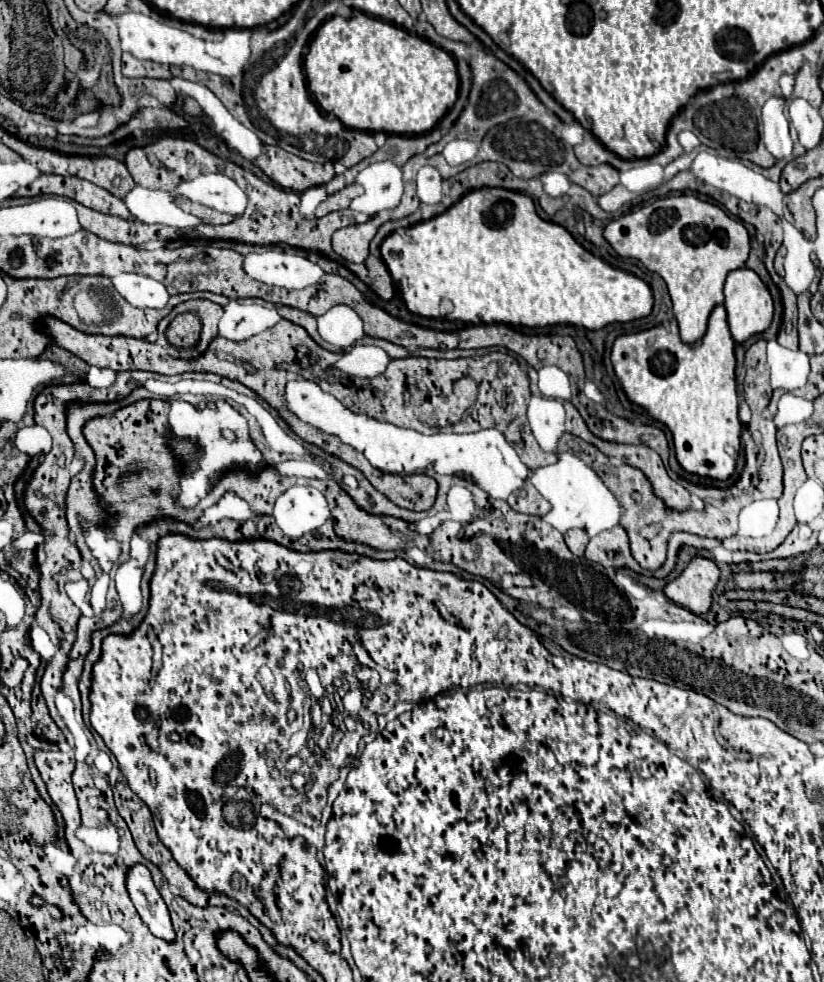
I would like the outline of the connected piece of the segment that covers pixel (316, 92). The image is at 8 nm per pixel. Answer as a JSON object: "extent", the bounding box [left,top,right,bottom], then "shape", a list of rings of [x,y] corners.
{"extent":[305,12,459,136],"shape":[[[353,12],[349,18],[333,16],[319,26],[305,56],[305,76],[309,90],[323,112],[337,116],[343,126],[363,132],[385,132],[403,136],[419,136],[431,132],[451,110],[459,90],[455,60],[445,50],[439,50],[439,46],[431,46],[431,42],[421,40],[419,36],[395,24],[371,18],[363,12]]]}

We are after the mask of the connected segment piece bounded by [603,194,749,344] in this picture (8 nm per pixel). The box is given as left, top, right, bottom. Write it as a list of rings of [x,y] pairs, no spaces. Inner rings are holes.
[[[681,194],[681,196],[667,196],[647,204],[639,210],[633,210],[619,220],[611,220],[603,232],[605,240],[613,246],[613,250],[621,258],[639,260],[649,272],[659,274],[669,290],[673,302],[673,316],[679,326],[679,336],[685,344],[693,344],[703,338],[707,330],[709,314],[715,306],[723,304],[723,284],[725,276],[731,270],[743,268],[749,256],[749,234],[745,226],[733,218],[729,218],[719,206],[711,202],[703,202],[697,196]]]

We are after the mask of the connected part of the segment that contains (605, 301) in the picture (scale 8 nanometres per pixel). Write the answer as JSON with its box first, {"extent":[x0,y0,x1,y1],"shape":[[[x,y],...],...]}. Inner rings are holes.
{"extent":[381,188,653,330],"shape":[[[503,188],[471,190],[469,194],[465,194],[457,204],[453,204],[441,216],[435,216],[427,222],[419,222],[415,226],[409,226],[403,234],[395,232],[395,234],[387,236],[381,244],[381,258],[383,258],[383,262],[385,262],[385,266],[391,274],[391,280],[395,284],[397,294],[405,302],[407,310],[411,314],[425,316],[425,318],[441,318],[441,300],[447,298],[447,300],[453,302],[453,310],[451,310],[447,320],[459,320],[463,324],[505,324],[505,326],[527,326],[527,328],[569,324],[569,326],[581,326],[581,328],[587,328],[587,330],[601,330],[603,326],[613,324],[613,322],[631,322],[631,320],[637,320],[637,318],[645,318],[645,316],[651,314],[651,308],[653,308],[651,288],[643,280],[639,280],[637,276],[631,276],[623,270],[617,270],[617,268],[605,264],[603,260],[595,258],[581,244],[577,244],[575,238],[563,226],[541,220],[537,216],[535,204],[529,196],[525,196],[521,192],[513,192],[513,190],[503,190]]]}

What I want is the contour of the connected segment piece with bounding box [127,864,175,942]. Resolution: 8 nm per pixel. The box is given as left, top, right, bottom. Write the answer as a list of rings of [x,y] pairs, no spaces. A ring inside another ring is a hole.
[[[139,864],[133,866],[127,874],[127,890],[129,896],[141,916],[141,920],[149,926],[149,930],[165,940],[165,942],[173,942],[175,940],[175,930],[171,924],[171,916],[169,910],[159,894],[159,890],[155,888],[149,870]]]

